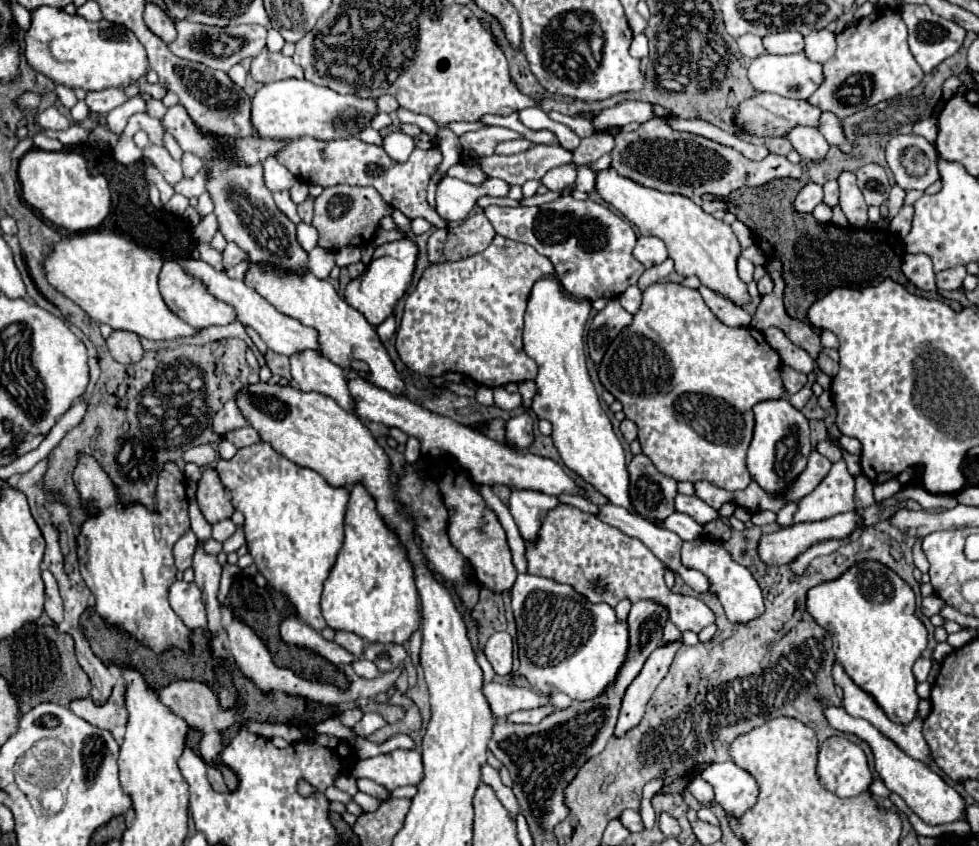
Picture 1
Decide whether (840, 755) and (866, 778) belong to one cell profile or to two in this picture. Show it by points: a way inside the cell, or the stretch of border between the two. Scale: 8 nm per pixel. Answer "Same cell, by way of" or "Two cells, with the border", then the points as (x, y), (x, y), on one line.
Same cell, by way of (855, 757), (862, 766)

